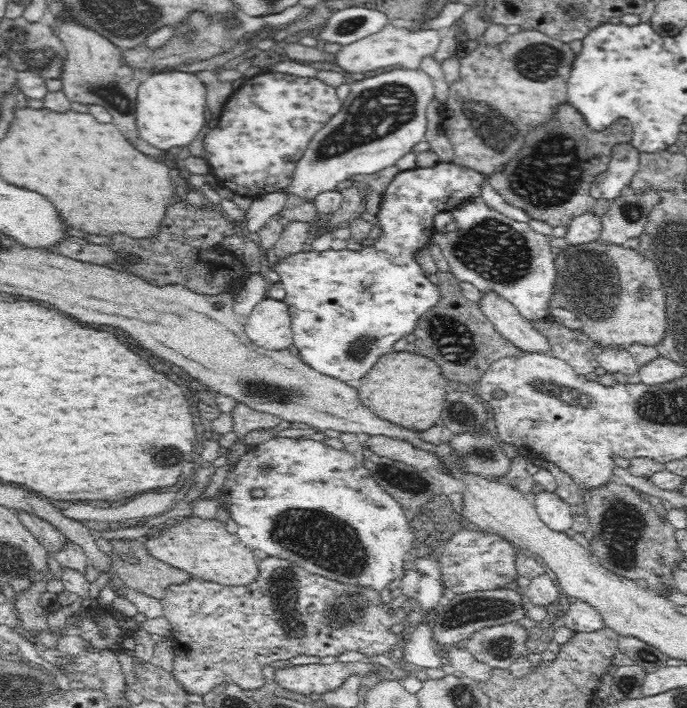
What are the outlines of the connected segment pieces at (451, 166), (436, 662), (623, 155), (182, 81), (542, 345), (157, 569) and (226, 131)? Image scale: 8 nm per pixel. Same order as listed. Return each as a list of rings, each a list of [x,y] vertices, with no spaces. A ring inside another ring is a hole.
[[[455,160],[402,170],[388,182],[386,190],[381,194],[381,202],[375,214],[378,227],[374,232],[378,238],[362,242],[362,248],[358,250],[312,250],[278,262],[275,271],[280,275],[285,290],[282,301],[289,312],[292,343],[299,350],[298,357],[318,372],[344,383],[362,378],[380,357],[392,352],[395,342],[412,334],[424,312],[434,308],[441,298],[440,286],[423,271],[417,260],[418,252],[426,249],[433,235],[438,232],[433,225],[433,218],[439,212],[452,211],[457,206],[480,198],[489,178],[488,174],[461,165]]]
[[[426,625],[416,628],[409,642],[403,643],[397,651],[399,660],[418,664],[422,668],[440,668],[444,661],[438,657],[436,644],[430,640],[430,628]]]
[[[628,143],[614,146],[608,168],[595,178],[590,188],[592,197],[614,201],[626,193],[628,184],[639,169],[638,156]]]
[[[184,70],[156,74],[144,80],[138,86],[136,96],[136,128],[138,136],[158,150],[170,150],[178,146],[190,144],[200,132],[204,120],[206,106],[206,86],[198,80],[199,76]]]
[[[495,294],[482,297],[480,310],[493,324],[496,332],[514,344],[522,354],[546,353],[552,350],[552,343],[543,335],[540,335],[532,324],[526,322],[516,307]]]
[[[111,539],[110,544],[113,547],[110,555],[112,568],[119,577],[119,582],[146,597],[161,602],[167,594],[168,587],[178,586],[195,578],[189,572],[152,556],[144,542]],[[114,552],[132,552],[140,560],[140,564],[125,564],[117,560]]]
[[[268,71],[262,74],[254,75],[253,77],[247,77],[245,81],[240,85],[240,87],[233,91],[234,94],[228,98],[222,114],[220,114],[220,122],[218,126],[208,134],[206,138],[206,155],[205,159],[207,160],[209,166],[209,174],[212,174],[218,185],[224,188],[228,188],[235,194],[240,196],[247,196],[252,198],[259,198],[263,194],[272,194],[272,192],[279,192],[288,186],[290,182],[290,177],[292,176],[292,171],[294,170],[294,163],[299,159],[299,156],[302,154],[302,150],[306,148],[310,138],[321,130],[329,120],[340,112],[340,107],[342,106],[343,100],[336,95],[336,87],[326,84],[318,76],[296,76],[296,74],[286,74],[286,72],[272,72]]]

